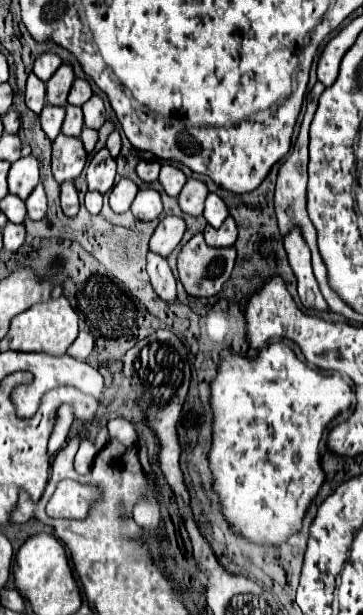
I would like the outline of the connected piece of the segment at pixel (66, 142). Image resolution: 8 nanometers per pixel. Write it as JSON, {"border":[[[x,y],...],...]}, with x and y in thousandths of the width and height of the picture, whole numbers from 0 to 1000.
{"border":[[[171,216],[143,233],[143,285],[160,298],[204,294],[237,265],[237,246],[209,223],[176,223]]]}

